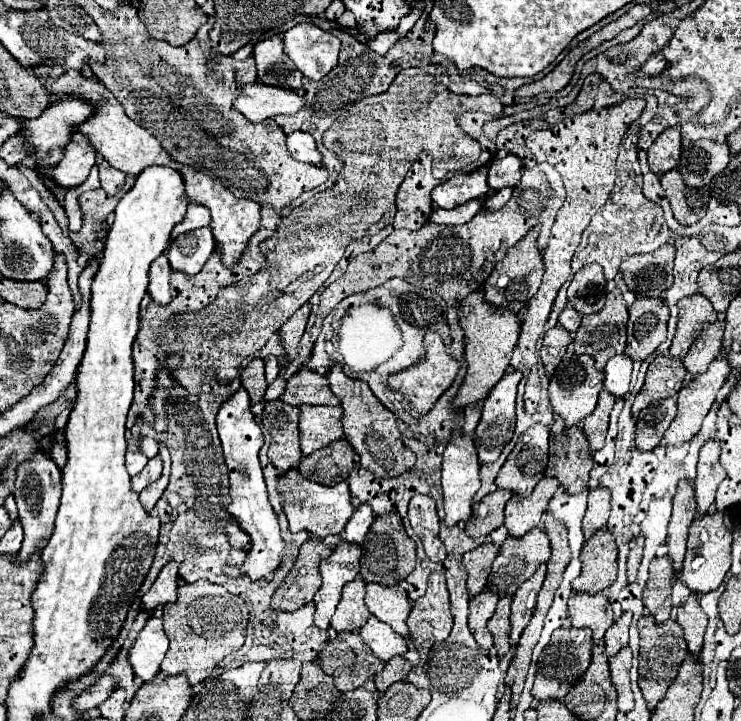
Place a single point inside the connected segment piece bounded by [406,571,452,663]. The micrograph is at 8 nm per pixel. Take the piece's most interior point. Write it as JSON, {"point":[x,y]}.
{"point":[430,620]}

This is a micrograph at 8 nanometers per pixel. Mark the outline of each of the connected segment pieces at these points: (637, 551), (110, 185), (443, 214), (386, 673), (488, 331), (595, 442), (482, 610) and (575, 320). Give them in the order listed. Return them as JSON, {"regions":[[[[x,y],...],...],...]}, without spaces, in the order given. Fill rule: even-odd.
{"regions":[[[[642,535],[630,541],[630,553],[628,553],[628,563],[626,563],[626,567],[628,567],[628,571],[626,571],[628,583],[634,583],[634,581],[636,581],[638,565],[640,565],[640,559],[642,559],[642,547],[644,547]]],[[[100,161],[100,181],[102,181],[102,187],[106,189],[106,193],[114,195],[122,183],[124,183],[124,173],[118,173],[108,161]]],[[[472,199],[454,209],[434,209],[428,221],[436,225],[462,225],[468,223],[480,209],[482,209],[482,199]]],[[[402,655],[392,657],[390,661],[386,661],[384,669],[382,669],[378,675],[374,675],[376,689],[378,689],[380,693],[384,693],[392,683],[406,679],[406,675],[408,675],[408,671],[410,671],[410,669],[412,669],[410,661],[406,661]]],[[[482,291],[470,293],[460,303],[458,319],[460,319],[460,325],[462,325],[462,331],[464,331],[464,341],[466,341],[466,347],[464,347],[466,377],[464,377],[452,405],[454,405],[456,411],[462,411],[470,405],[484,401],[488,397],[488,393],[492,391],[492,387],[502,379],[506,367],[510,365],[510,357],[512,357],[512,351],[514,351],[516,341],[518,341],[520,319],[518,319],[518,315],[514,315],[510,311],[490,307],[484,301]]],[[[600,391],[596,409],[584,419],[582,429],[584,429],[584,435],[590,443],[592,453],[602,449],[602,445],[604,445],[604,437],[606,437],[606,429],[608,429],[608,417],[610,417],[614,401],[616,401],[616,397],[612,397],[608,391]]],[[[482,591],[480,595],[470,599],[470,615],[468,615],[468,627],[474,633],[474,639],[480,649],[488,651],[492,649],[492,635],[486,627],[486,621],[492,617],[498,603],[498,595],[490,591]]],[[[570,305],[560,313],[560,317],[558,317],[558,323],[562,325],[562,327],[566,327],[570,333],[574,333],[576,329],[578,329],[578,325],[580,325],[580,319],[582,319],[582,315],[578,313],[578,311],[574,311],[574,309],[570,309]]]]}

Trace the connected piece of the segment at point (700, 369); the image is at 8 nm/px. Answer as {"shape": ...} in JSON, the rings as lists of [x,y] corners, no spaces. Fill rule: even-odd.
{"shape":[[[718,321],[704,327],[704,331],[694,339],[690,351],[682,359],[690,379],[702,375],[708,369],[708,365],[714,361],[714,357],[718,357],[718,353],[722,351],[722,333],[724,333],[724,323]]]}

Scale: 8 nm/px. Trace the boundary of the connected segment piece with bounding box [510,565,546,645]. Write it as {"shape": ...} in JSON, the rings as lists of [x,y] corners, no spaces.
{"shape":[[[542,565],[530,579],[526,579],[524,585],[514,593],[512,613],[510,613],[510,623],[512,623],[510,639],[512,639],[512,645],[518,643],[520,633],[524,631],[526,623],[528,623],[530,617],[532,617],[532,611],[534,611],[534,607],[536,607],[536,597],[538,597],[538,591],[540,591],[540,587],[542,587],[544,575],[546,575],[546,565]]]}

